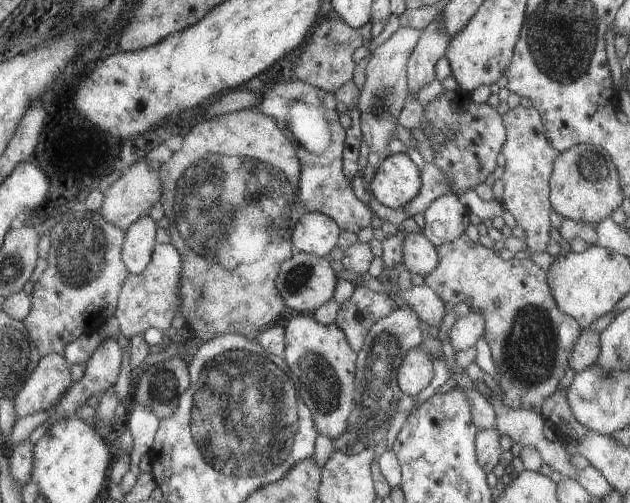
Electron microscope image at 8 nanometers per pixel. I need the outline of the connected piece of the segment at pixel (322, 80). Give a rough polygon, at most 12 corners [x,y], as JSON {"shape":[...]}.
{"shape":[[323,18],[294,61],[294,75],[333,93],[352,78],[358,28]]}

